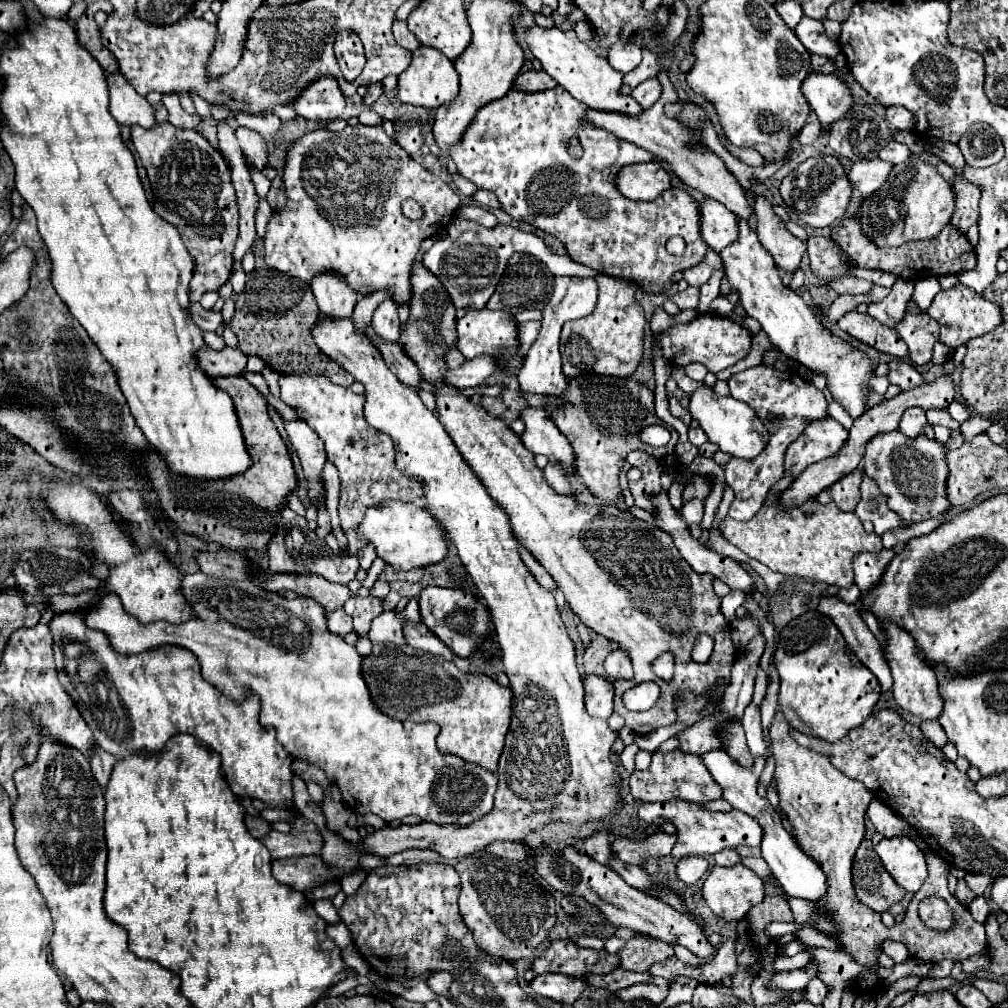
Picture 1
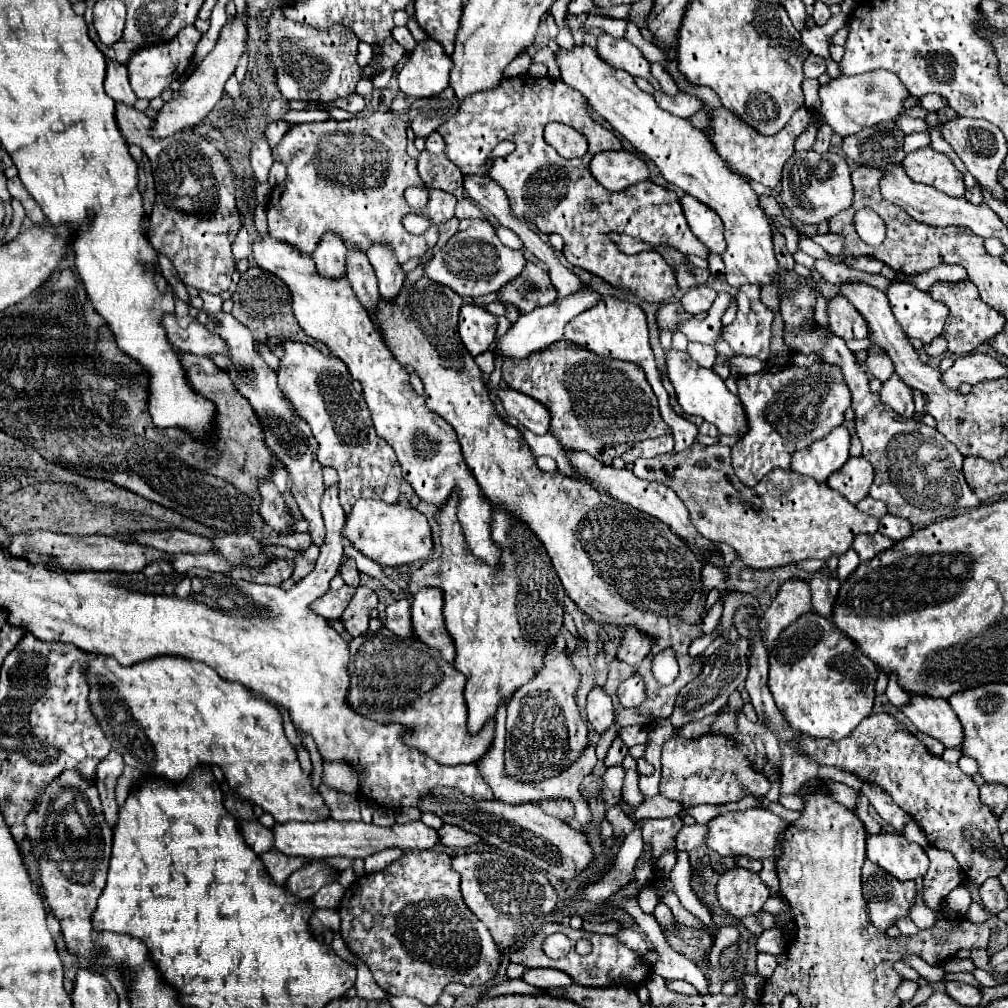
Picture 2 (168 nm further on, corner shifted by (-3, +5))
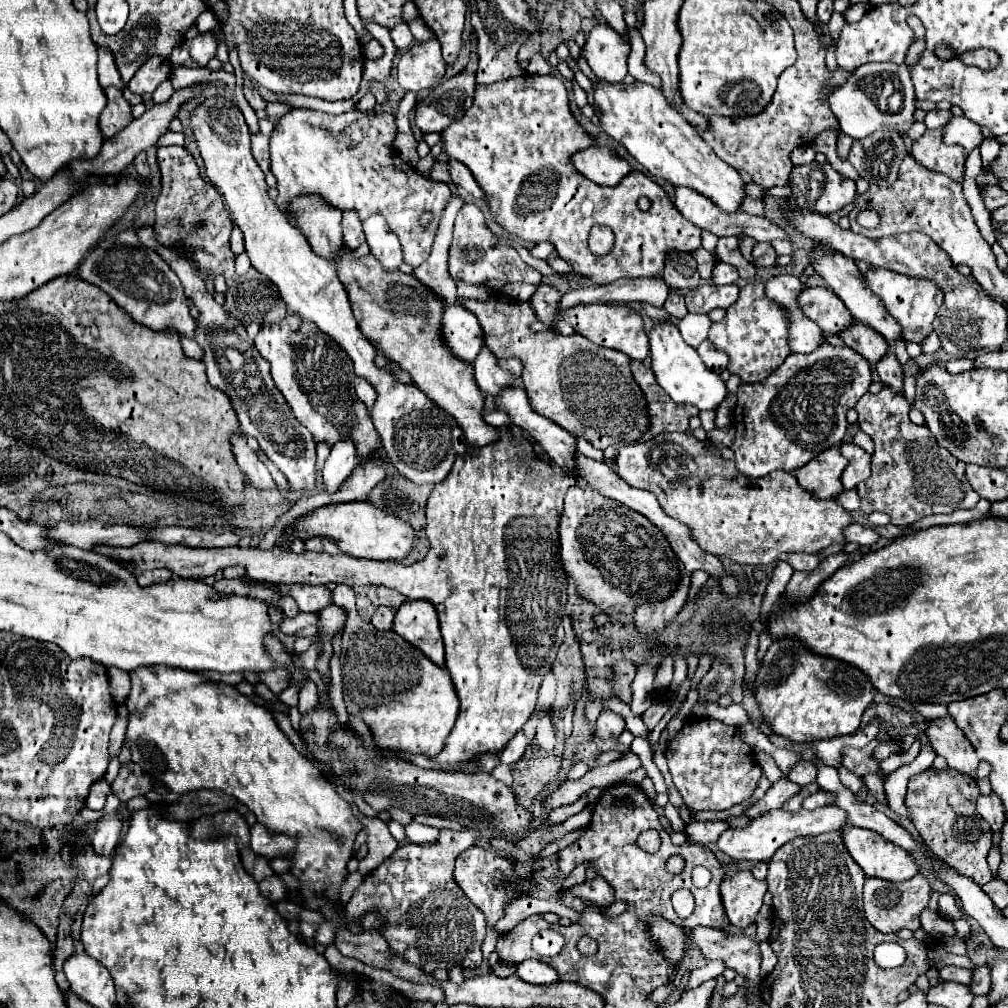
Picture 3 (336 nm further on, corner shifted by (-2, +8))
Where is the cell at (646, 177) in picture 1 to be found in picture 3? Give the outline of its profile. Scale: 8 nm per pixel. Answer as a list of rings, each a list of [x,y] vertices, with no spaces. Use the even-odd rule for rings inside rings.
[[[592,145],[590,149],[582,149],[572,155],[574,167],[590,181],[598,185],[618,185],[630,171],[630,163],[618,155],[610,147]]]

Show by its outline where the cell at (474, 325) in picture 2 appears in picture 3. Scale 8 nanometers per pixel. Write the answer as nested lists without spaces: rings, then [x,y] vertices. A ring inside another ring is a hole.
[[[458,301],[448,307],[450,321],[442,321],[442,331],[446,343],[452,347],[454,355],[464,361],[474,361],[484,345],[482,327],[474,313],[466,311]]]

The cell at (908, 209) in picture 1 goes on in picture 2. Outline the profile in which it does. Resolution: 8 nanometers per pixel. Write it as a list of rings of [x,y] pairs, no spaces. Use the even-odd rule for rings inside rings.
[[[923,146],[911,152],[903,160],[903,168],[915,182],[931,184],[949,196],[965,194],[963,174],[955,168],[947,154],[941,154],[931,146]]]

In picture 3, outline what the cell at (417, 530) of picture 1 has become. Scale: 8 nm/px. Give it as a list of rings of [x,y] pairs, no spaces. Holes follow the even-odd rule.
[[[350,501],[350,503],[332,503],[326,507],[320,507],[306,515],[302,521],[296,521],[292,525],[300,539],[308,539],[312,535],[324,535],[330,541],[334,541],[342,553],[364,557],[364,559],[376,559],[376,561],[402,561],[414,551],[414,529],[410,529],[410,523],[404,523],[404,519],[398,519],[394,513],[386,513],[380,507],[374,507],[368,501]]]

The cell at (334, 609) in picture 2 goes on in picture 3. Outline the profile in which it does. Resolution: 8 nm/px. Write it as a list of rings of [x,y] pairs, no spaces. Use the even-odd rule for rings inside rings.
[[[278,585],[282,595],[292,595],[300,611],[322,611],[332,605],[332,591],[326,585]]]

